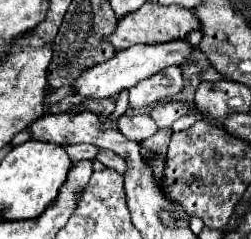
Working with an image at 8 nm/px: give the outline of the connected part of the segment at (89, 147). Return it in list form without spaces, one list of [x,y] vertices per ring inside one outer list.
[[[93,144],[65,145],[63,149],[71,157],[71,161],[83,161],[83,159],[94,160],[97,151],[99,151],[99,147]]]

